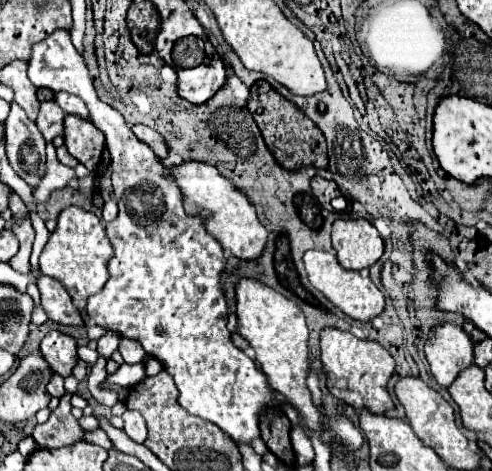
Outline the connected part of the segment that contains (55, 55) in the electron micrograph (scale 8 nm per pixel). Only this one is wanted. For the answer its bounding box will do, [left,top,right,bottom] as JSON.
[28,29,288,445]

